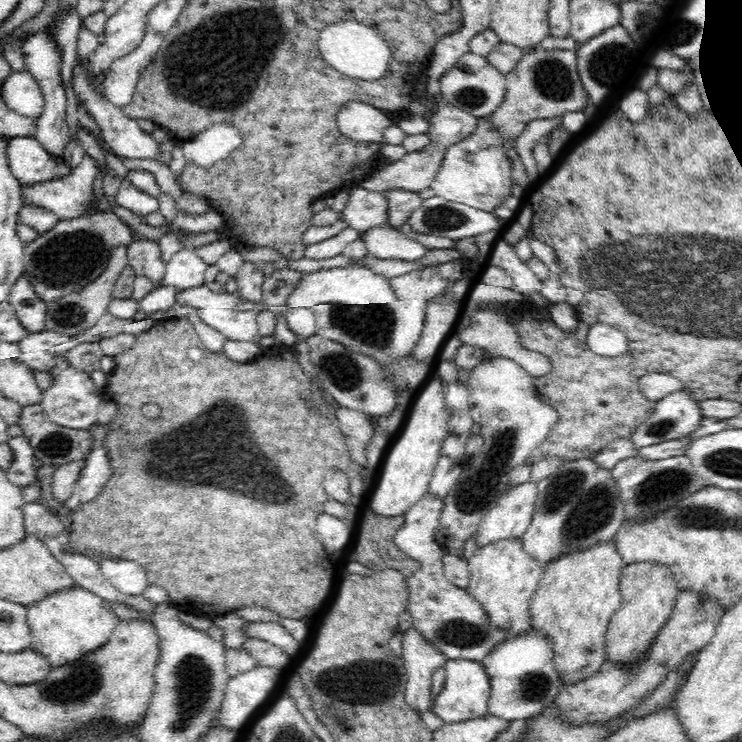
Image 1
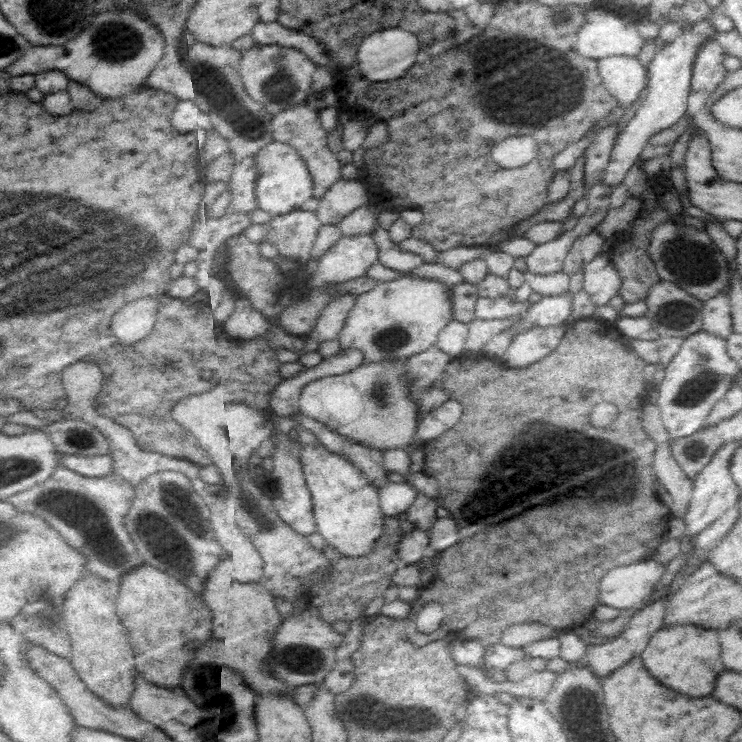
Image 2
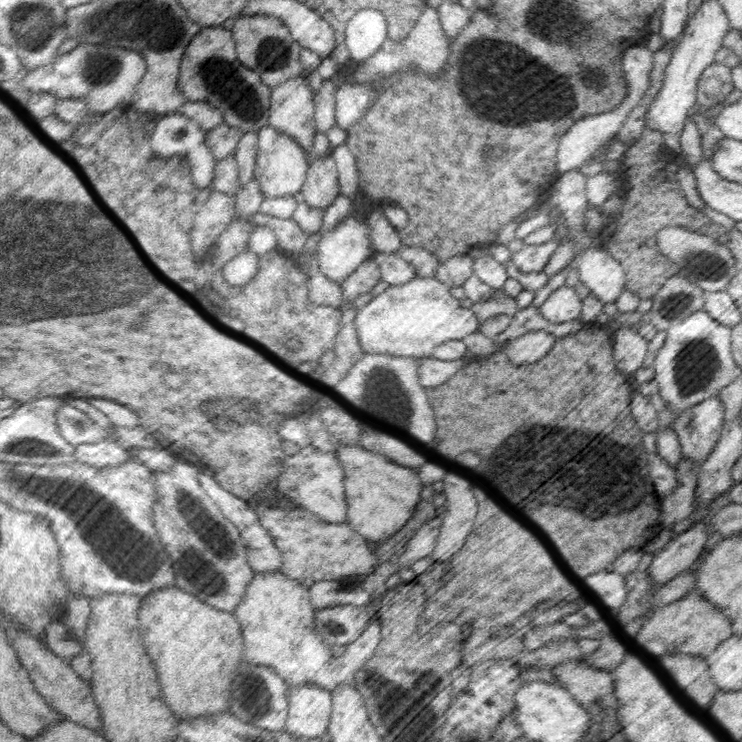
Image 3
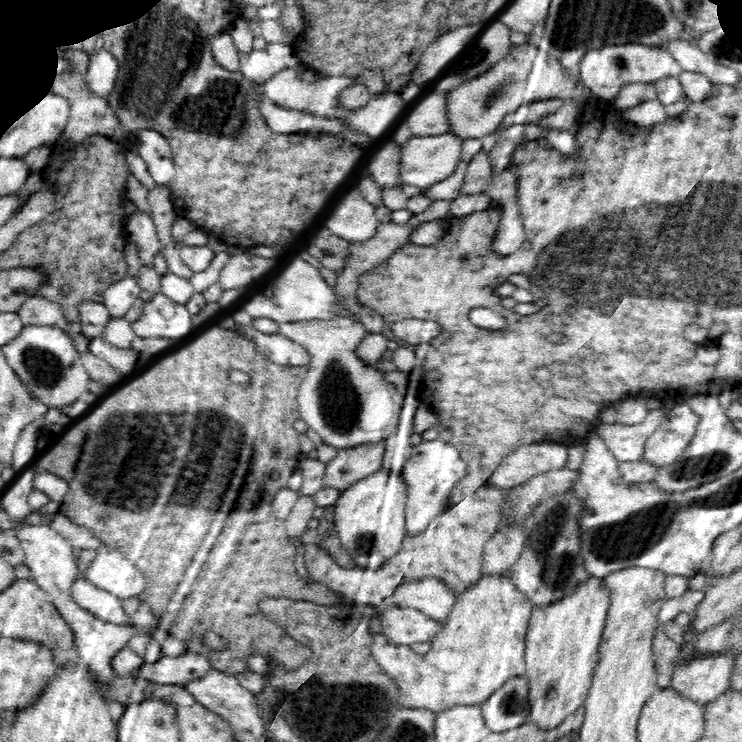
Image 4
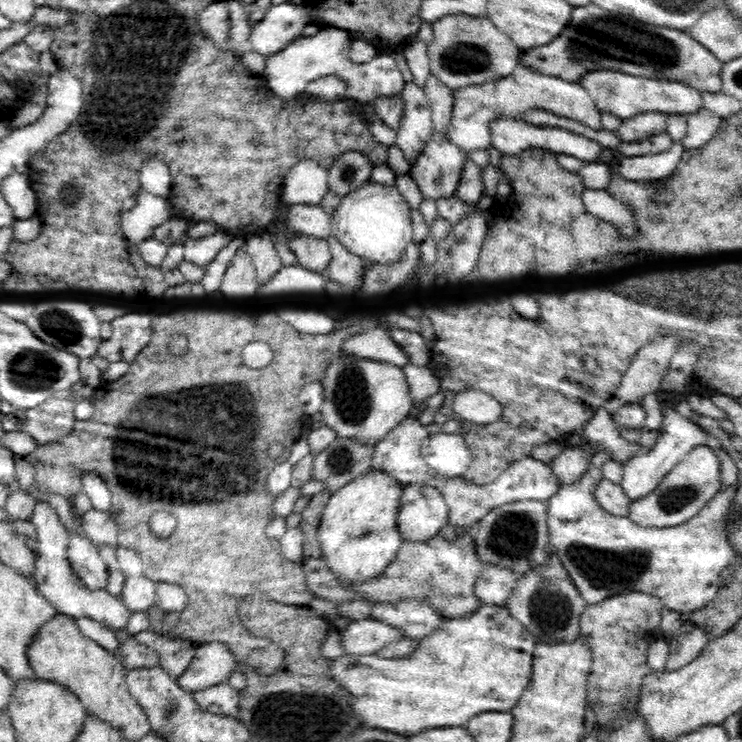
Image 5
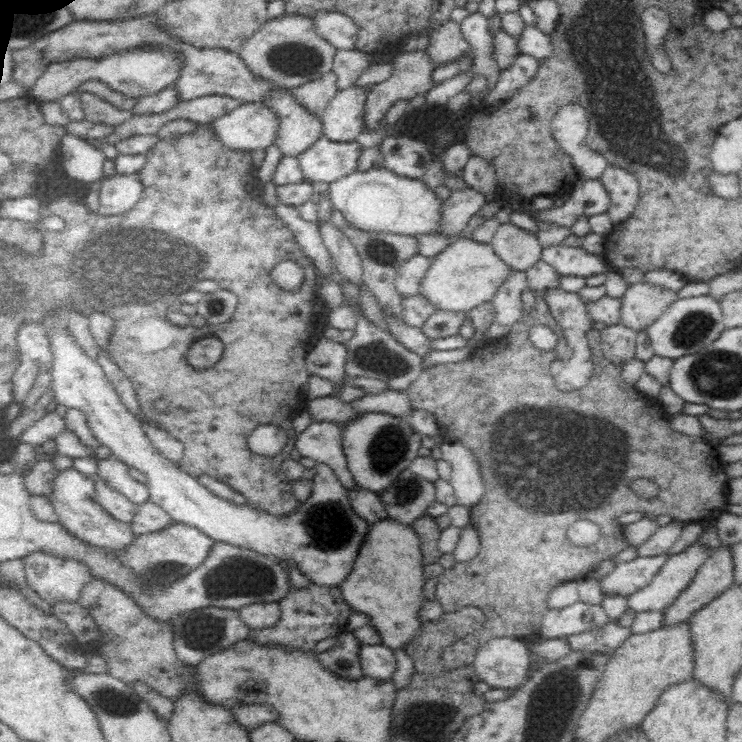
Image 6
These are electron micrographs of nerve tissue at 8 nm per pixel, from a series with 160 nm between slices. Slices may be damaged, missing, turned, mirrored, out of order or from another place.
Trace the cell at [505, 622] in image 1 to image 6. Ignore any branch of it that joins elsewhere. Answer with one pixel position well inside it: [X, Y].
[352, 718]

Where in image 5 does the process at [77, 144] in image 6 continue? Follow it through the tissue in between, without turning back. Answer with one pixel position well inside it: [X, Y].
[701, 126]

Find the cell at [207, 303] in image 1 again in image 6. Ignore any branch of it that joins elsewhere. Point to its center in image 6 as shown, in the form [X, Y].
[464, 274]

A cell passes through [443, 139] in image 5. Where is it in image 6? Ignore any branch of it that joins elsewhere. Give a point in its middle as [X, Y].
[324, 162]

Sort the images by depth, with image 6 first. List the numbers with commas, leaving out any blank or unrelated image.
6, 5, 4, 3, 2, 1

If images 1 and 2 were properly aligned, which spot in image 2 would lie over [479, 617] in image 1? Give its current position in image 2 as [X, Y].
[255, 639]

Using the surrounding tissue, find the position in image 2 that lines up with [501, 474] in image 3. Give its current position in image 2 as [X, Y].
[499, 477]

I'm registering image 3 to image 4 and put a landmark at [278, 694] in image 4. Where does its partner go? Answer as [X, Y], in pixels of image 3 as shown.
[442, 680]

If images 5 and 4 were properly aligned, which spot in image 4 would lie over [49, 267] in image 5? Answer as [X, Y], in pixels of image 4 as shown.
[37, 246]

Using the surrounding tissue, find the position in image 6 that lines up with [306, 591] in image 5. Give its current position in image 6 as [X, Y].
[416, 603]

